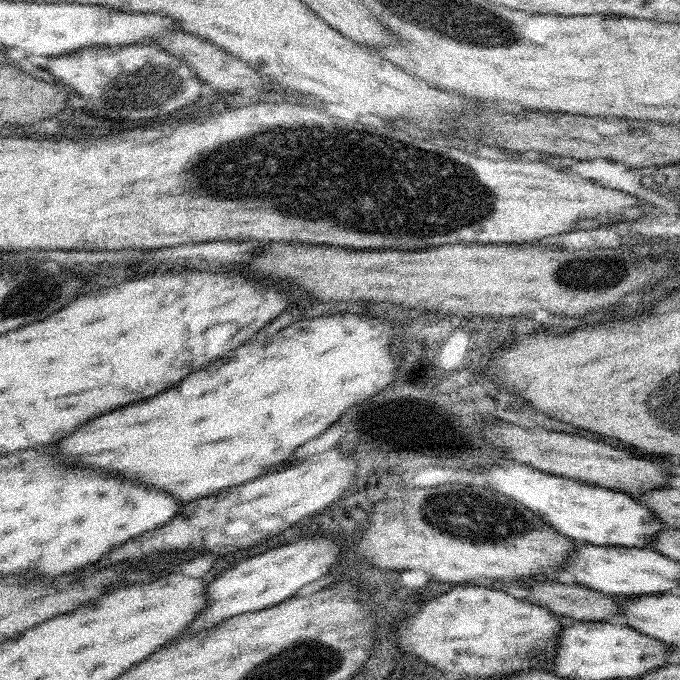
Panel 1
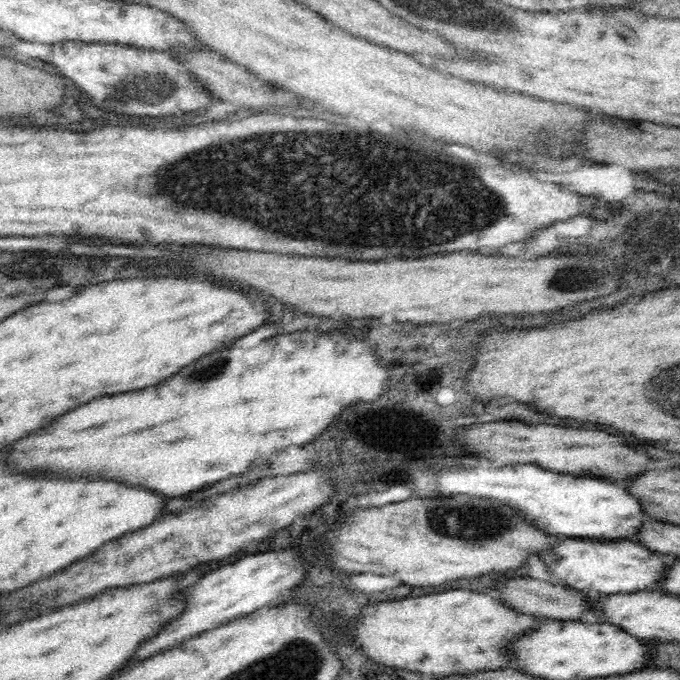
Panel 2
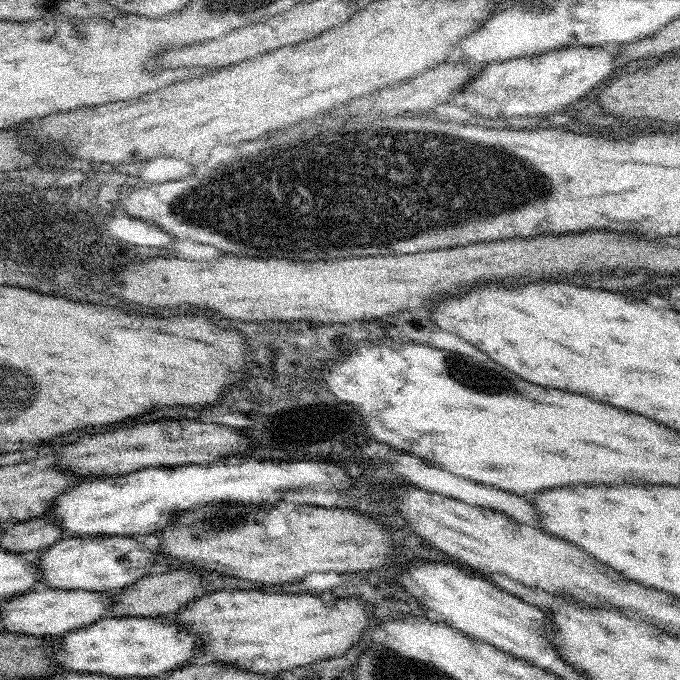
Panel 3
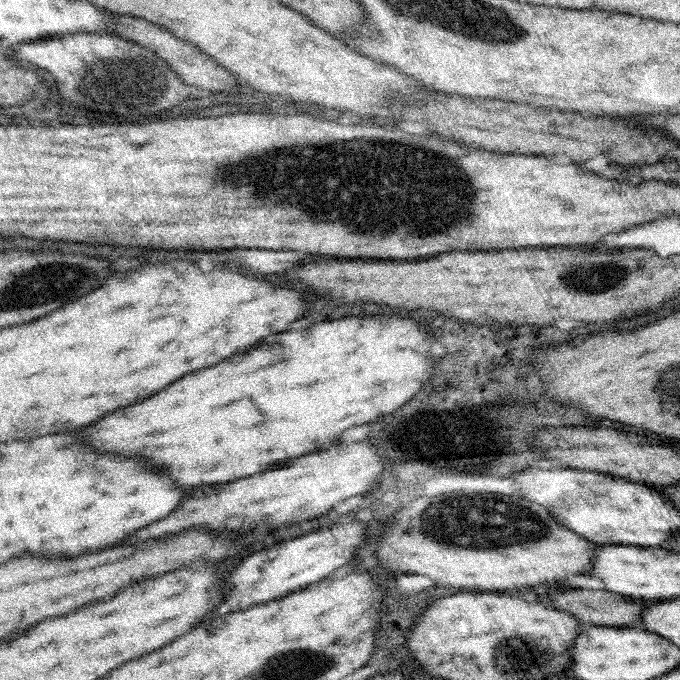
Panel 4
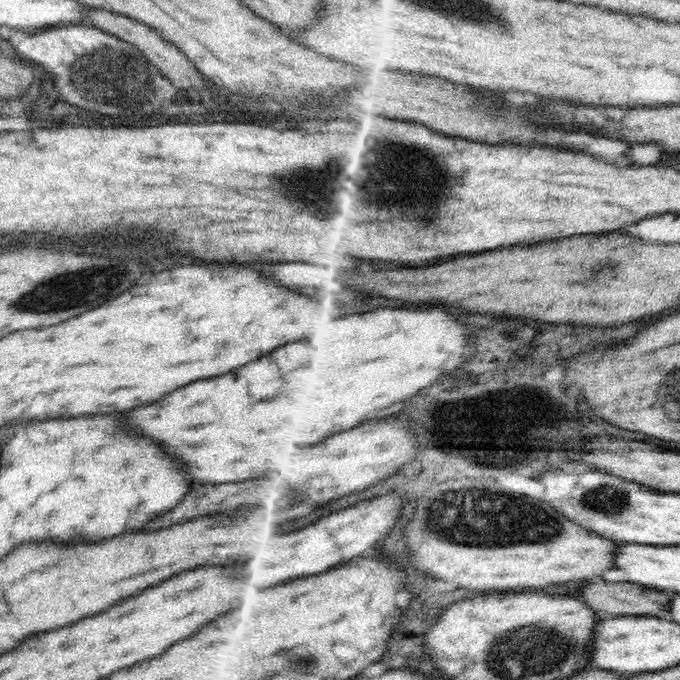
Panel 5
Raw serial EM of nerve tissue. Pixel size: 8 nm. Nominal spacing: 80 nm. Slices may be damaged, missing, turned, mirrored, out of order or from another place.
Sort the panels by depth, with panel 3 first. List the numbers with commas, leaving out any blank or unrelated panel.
3, 2, 1, 4, 5

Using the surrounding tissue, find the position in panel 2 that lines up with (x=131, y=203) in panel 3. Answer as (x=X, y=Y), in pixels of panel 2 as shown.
(x=548, y=203)

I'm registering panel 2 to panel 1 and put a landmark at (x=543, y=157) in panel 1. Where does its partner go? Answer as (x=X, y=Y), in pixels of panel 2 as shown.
(x=543, y=159)

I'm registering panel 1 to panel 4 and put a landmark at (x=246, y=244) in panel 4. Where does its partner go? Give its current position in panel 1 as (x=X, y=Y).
(x=246, y=235)

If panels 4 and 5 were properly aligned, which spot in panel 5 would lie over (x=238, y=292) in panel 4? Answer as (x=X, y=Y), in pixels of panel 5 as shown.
(x=248, y=303)

